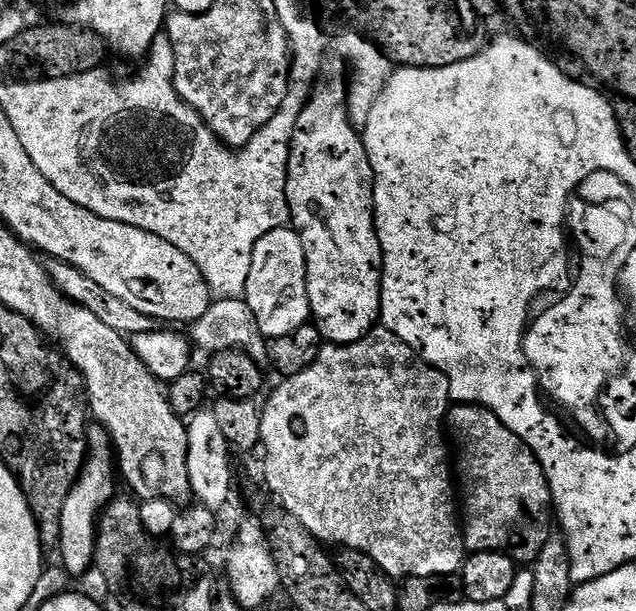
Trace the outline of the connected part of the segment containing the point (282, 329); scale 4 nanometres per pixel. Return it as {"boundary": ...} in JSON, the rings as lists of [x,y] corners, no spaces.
{"boundary":[[[286,225],[259,237],[251,257],[251,277],[247,277],[245,304],[255,313],[259,329],[266,340],[295,333],[304,323],[310,322],[309,298],[307,297],[307,257],[303,241],[292,226]]]}

